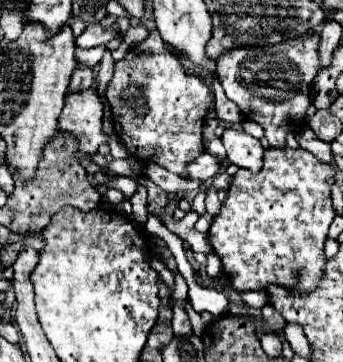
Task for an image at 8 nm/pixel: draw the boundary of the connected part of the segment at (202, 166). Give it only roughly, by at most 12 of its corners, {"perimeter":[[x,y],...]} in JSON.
{"perimeter":[[202,153],[188,165],[192,179],[212,179],[222,171],[222,161]]}

